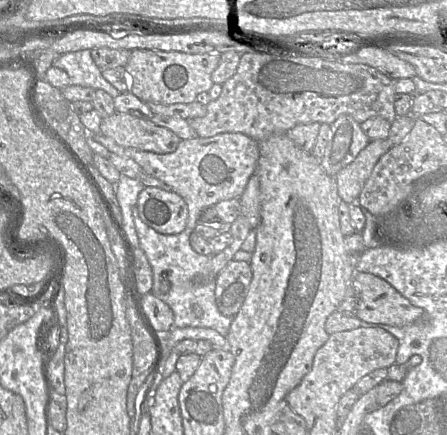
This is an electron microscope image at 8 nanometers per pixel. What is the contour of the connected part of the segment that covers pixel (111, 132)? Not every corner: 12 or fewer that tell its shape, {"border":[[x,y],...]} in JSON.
{"border":[[119,112],[100,132],[120,146],[159,154],[181,141],[165,127]]}

